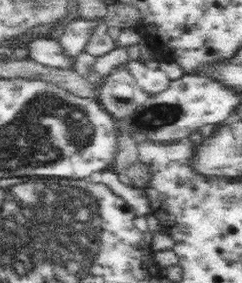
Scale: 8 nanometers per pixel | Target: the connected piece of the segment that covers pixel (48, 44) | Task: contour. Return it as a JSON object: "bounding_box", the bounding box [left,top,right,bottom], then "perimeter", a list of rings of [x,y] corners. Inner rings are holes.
{"bounding_box":[28,37,77,70],"perimeter":[[[37,37],[28,44],[31,46],[31,50],[28,52],[31,60],[49,68],[75,70],[77,60],[72,55],[68,55],[56,39]]]}

